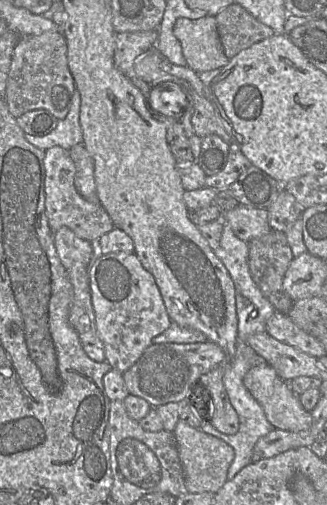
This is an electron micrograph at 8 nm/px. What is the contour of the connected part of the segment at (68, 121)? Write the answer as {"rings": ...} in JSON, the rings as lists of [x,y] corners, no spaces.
{"rings":[[[75,89],[73,103],[63,120],[58,121],[57,127],[44,136],[34,136],[25,133],[26,140],[40,150],[47,150],[54,146],[69,150],[73,146],[83,142],[83,135],[79,123],[81,97],[80,92]]]}

